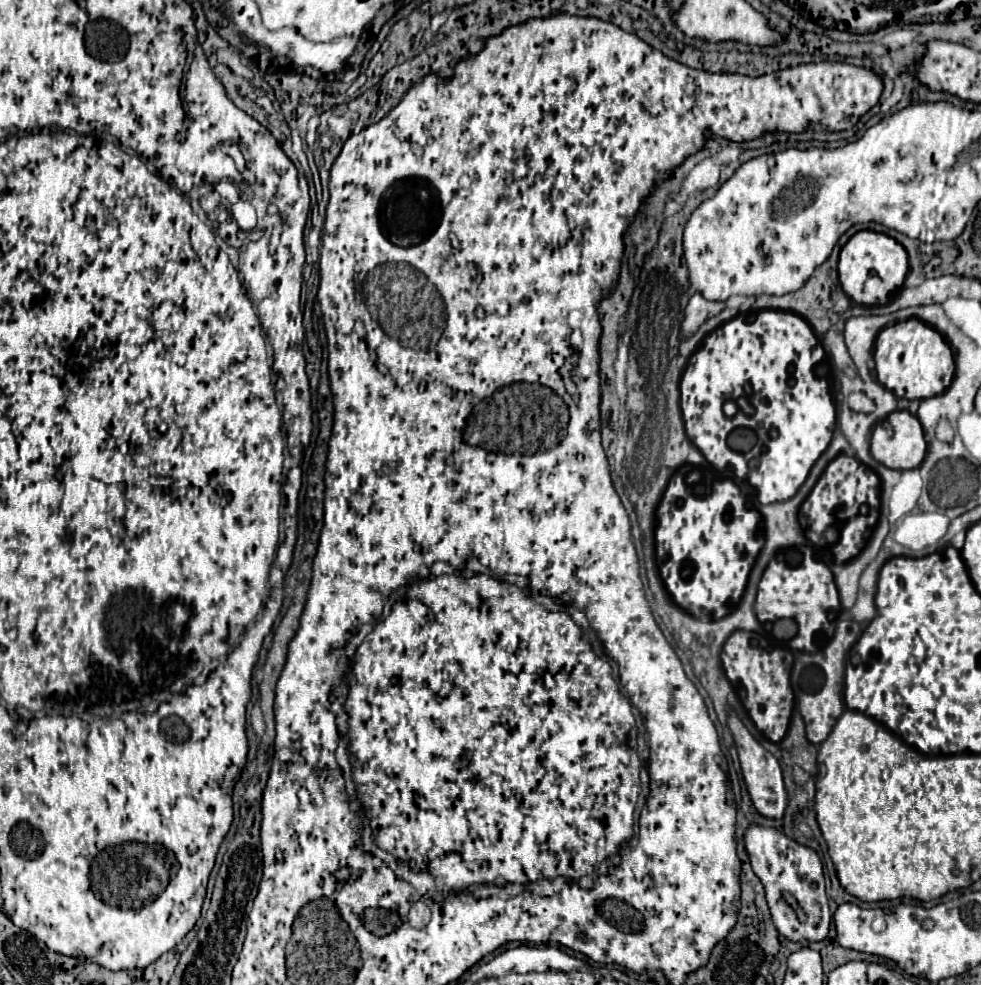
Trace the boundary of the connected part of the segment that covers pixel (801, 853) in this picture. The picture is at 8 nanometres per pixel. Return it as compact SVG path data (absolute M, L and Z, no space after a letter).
M756 824L748 826L744 832L744 844L752 870L766 888L768 908L778 932L792 942L824 940L829 932L832 913L824 892L824 874L818 854L786 838L776 828L764 828Z

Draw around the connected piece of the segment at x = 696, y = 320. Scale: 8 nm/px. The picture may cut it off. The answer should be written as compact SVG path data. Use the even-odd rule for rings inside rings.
M694 294L686 308L686 318L682 322L682 336L692 336L708 318L720 314L726 308L726 302L710 302L702 294Z

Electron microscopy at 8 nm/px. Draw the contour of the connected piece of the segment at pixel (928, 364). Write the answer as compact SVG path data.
M910 318L884 328L874 346L876 378L898 398L924 400L944 392L954 376L954 358L948 342L928 324Z

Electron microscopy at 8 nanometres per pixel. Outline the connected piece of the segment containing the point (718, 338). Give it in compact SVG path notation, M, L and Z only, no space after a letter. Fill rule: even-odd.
M752 310L752 312L744 312L738 314L736 318L724 322L722 326L718 326L716 330L712 330L704 340L702 344L698 346L698 350L690 356L690 362L682 374L682 380L680 380L680 408L682 408L682 416L684 416L684 424L686 424L686 434L688 438L694 442L694 446L704 454L704 458L720 472L728 472L740 480L746 480L748 484L752 484L758 492L758 500L760 504L772 504L772 502L782 502L782 500L788 500L792 498L798 488L804 484L810 468L814 466L814 462L820 458L820 454L828 448L830 444L830 438L832 438L832 432L834 432L834 426L836 422L836 410L832 396L832 381L830 379L830 362L826 360L826 354L820 346L820 342L816 340L812 328L806 324L804 318L800 318L798 314L794 312L784 312L784 310ZM738 398L746 398L750 402L750 406L754 408L754 414L752 416L746 416L742 410L738 410L734 416L726 416L722 412L722 404L726 400L738 400ZM770 430L776 430L778 436L776 438L770 438L768 432Z

